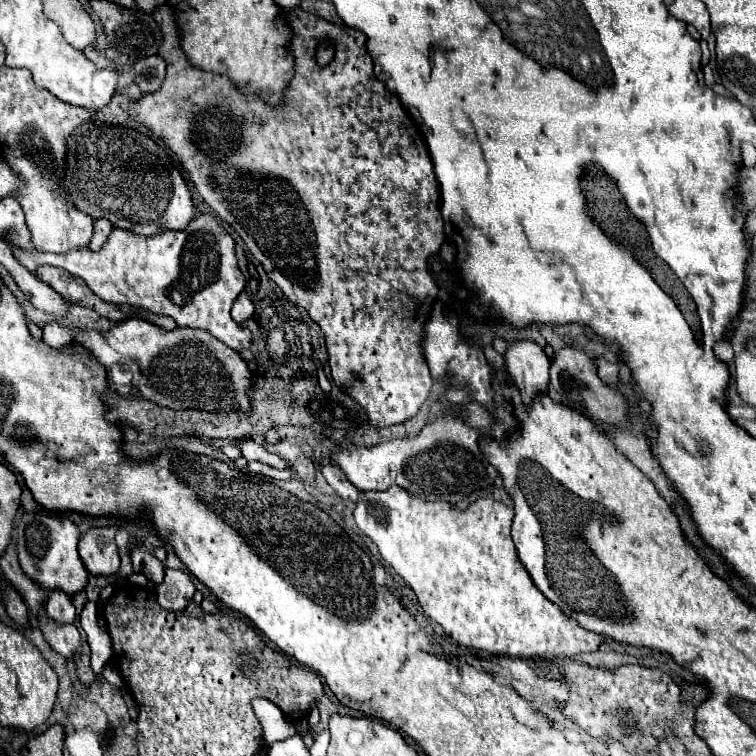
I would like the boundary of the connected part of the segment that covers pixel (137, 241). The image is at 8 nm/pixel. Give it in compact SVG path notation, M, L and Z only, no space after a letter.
M210 213L194 217L184 231L164 231L154 237L114 227L100 251L80 247L66 255L54 255L14 247L14 257L32 273L40 265L62 267L74 277L84 279L86 285L108 303L128 303L156 315L168 315L180 327L208 331L232 349L252 345L252 333L230 317L232 303L246 287L234 255L234 239Z

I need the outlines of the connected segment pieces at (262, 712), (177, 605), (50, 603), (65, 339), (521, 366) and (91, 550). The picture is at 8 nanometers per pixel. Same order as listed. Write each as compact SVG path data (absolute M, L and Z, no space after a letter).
M256 697L256 699L252 699L252 709L262 725L266 745L272 745L272 743L282 741L284 737L290 737L296 733L290 717L272 701L268 701L264 697Z
M166 569L164 579L156 585L158 603L170 611L182 611L194 597L196 585L186 569Z
M50 591L46 599L46 611L56 623L74 623L74 605L68 593L64 591Z
M46 323L44 325L44 343L58 349L58 347L64 347L72 341L72 335L70 335L70 329L58 325L58 323Z
M516 341L508 345L504 353L504 361L510 377L520 389L522 403L532 403L538 391L546 391L550 375L550 361L544 349L536 341Z
M108 525L92 527L82 535L78 543L78 553L92 575L112 575L118 571L120 557L114 543L116 531L116 525Z

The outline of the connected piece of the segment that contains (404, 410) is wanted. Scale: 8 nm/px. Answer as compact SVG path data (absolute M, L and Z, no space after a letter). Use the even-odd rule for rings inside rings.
M160 5L152 15L158 21L160 31L164 35L158 55L168 63L168 67L166 67L168 73L158 91L142 95L138 101L130 103L130 107L126 109L128 117L132 117L134 121L148 127L156 137L160 137L166 143L166 147L180 159L182 167L188 171L190 179L194 181L194 185L196 185L198 193L204 197L204 201L216 211L216 215L220 219L230 223L230 227L244 239L248 251L262 263L266 275L282 289L286 299L308 311L308 315L312 317L312 321L320 327L320 331L324 335L326 349L328 349L328 365L330 365L334 383L338 387L344 387L344 391L348 395L352 395L362 407L366 407L370 423L386 427L386 425L396 425L396 423L408 421L410 417L414 417L420 411L420 407L424 405L424 401L428 399L430 389L432 389L432 377L426 367L420 341L422 341L424 323L430 315L430 309L432 309L436 293L438 293L438 287L428 273L428 257L440 251L440 245L444 241L444 221L440 215L440 189L438 189L434 165L432 165L424 135L420 133L416 123L410 119L406 109L400 105L398 97L392 95L386 89L386 85L376 79L374 65L372 65L372 59L366 49L364 33L360 33L358 29L346 29L346 25L342 29L342 25L332 25L332 23L324 21L322 17L302 11L302 9L288 13L288 21L294 31L290 51L296 59L296 73L294 73L294 79L290 81L290 85L284 89L282 101L276 107L272 107L266 101L262 101L258 95L248 93L242 87L238 87L226 75L206 73L198 67L192 67L180 47L180 31L176 25L176 17L168 5ZM324 39L334 41L336 57L332 59L330 65L320 69L314 61L314 51L316 51L316 45Z

